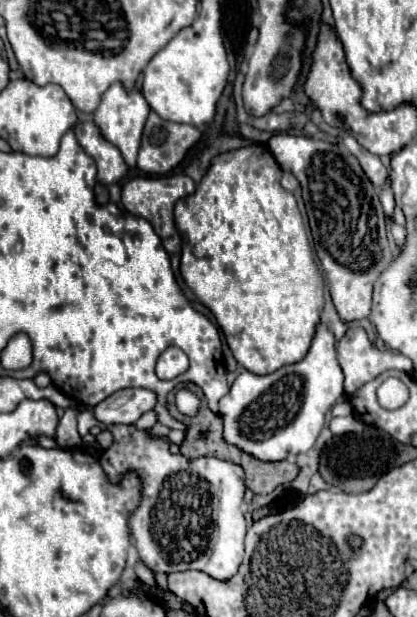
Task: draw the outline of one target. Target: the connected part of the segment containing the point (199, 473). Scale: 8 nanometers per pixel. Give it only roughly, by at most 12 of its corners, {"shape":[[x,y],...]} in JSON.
{"shape":[[109,426],[109,482],[151,572],[229,580],[243,560],[243,468]]}

